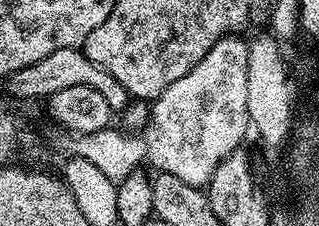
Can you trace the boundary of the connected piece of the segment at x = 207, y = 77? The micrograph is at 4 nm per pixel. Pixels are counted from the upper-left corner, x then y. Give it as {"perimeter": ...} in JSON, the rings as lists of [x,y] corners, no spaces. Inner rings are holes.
{"perimeter":[[[237,34],[224,36],[179,82],[171,82],[167,90],[158,100],[152,101],[149,119],[143,129],[145,155],[148,163],[154,164],[157,172],[166,172],[179,182],[187,182],[191,186],[204,189],[209,179],[219,170],[219,162],[223,162],[235,151],[242,147],[245,131],[250,131],[251,125],[247,114],[247,54],[249,45]]]}

